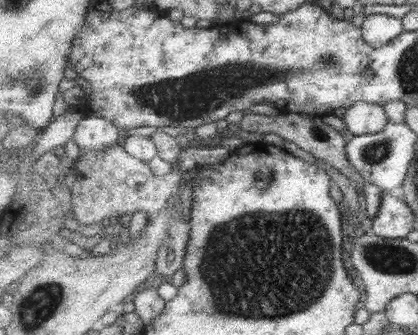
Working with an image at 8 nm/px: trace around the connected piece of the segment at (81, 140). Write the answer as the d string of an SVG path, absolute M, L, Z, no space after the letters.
M88 114L79 125L76 142L87 151L105 151L107 147L125 141L124 130L116 127L109 119Z

